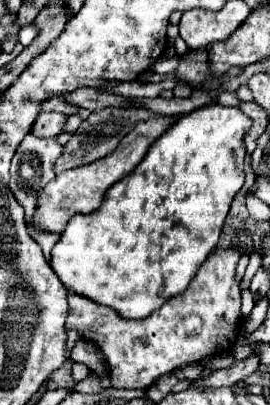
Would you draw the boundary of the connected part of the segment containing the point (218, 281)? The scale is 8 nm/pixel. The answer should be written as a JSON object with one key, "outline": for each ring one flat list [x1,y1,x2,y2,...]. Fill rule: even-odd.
{"outline":[[216,249,210,253,210,257,200,265,196,277,188,285,188,289,172,299,168,299,158,311,150,313,144,319,126,319,112,313,110,307,98,305,78,293,68,293,68,319,66,329,78,329,80,335,88,341,94,341,110,367,110,381,114,389,148,389,152,383,156,383,162,375,174,371,176,367,188,365,188,363,200,363,202,359,208,359,212,355,218,355,222,351,228,351,232,343,236,343,240,335,240,283,236,281,236,263,240,259,238,249]]}

